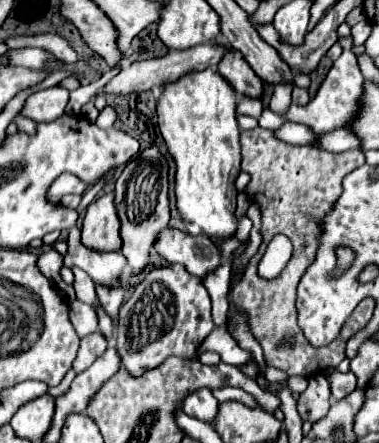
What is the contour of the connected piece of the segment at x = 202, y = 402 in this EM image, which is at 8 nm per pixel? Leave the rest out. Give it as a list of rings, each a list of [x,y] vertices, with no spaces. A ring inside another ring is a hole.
[[[197,389],[197,393],[189,393],[189,397],[185,397],[183,411],[189,417],[197,417],[205,423],[211,423],[217,415],[217,405],[219,401],[213,397],[211,389]]]

